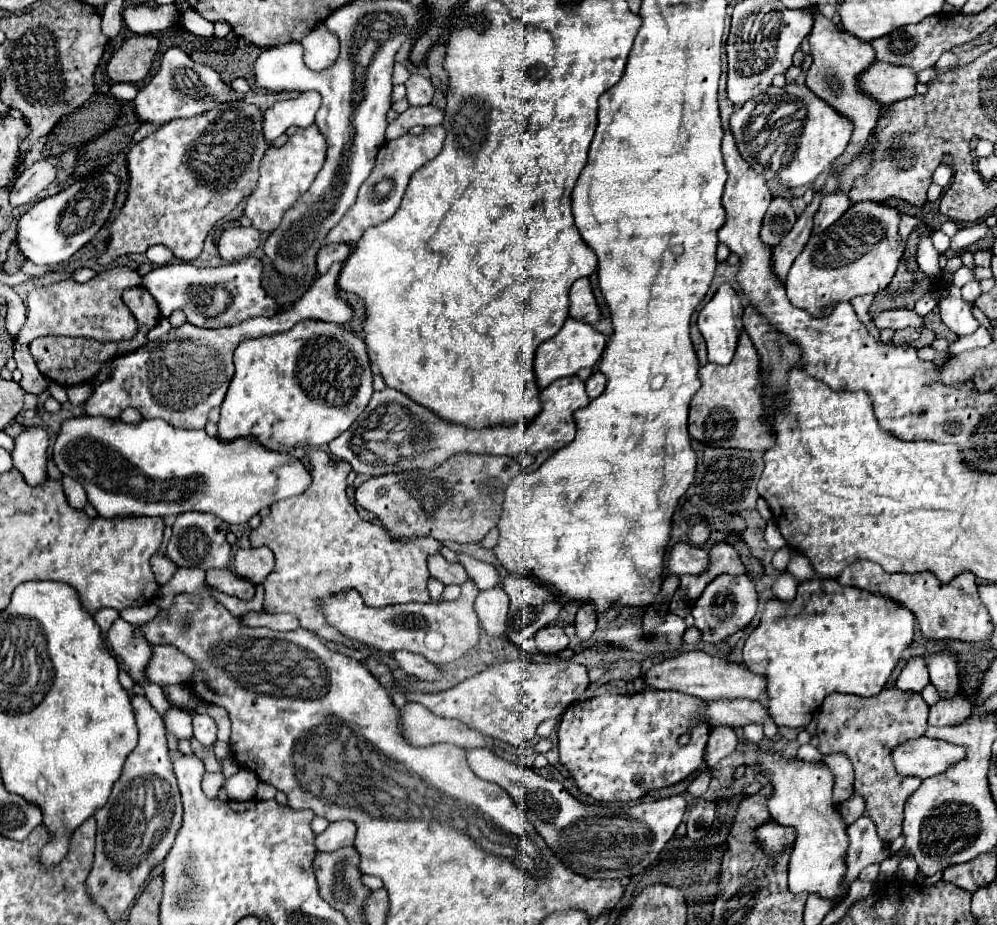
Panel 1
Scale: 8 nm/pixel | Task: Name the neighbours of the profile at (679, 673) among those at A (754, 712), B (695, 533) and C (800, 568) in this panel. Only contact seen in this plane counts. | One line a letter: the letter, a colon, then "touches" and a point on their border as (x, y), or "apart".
A: touches (733, 699)
B: apart
C: apart

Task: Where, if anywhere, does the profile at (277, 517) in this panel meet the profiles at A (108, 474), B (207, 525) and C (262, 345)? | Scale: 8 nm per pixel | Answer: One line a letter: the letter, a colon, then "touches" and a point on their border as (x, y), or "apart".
A: touches (298, 494)
B: apart
C: touches (316, 447)

